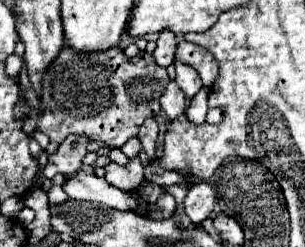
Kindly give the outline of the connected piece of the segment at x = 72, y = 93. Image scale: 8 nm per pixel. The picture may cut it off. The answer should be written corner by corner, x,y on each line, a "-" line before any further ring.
120,45
104,53
82,53
64,47
42,77
38,119
28,117
22,129
28,135
42,131
56,143
62,143
68,135
82,135
102,147
122,147
130,137
138,135
144,119
160,113
160,97
168,83
166,69
156,65
146,51
128,59

